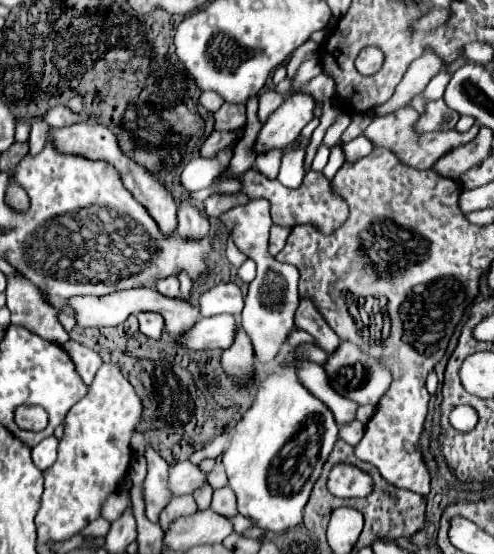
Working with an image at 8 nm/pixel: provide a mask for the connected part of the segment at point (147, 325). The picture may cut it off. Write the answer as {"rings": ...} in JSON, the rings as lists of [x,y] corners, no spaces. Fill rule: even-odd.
{"rings":[[[139,312],[137,318],[139,318],[139,328],[145,336],[155,338],[155,340],[161,338],[161,332],[165,330],[165,320],[163,320],[161,314],[157,314],[157,312]]]}

